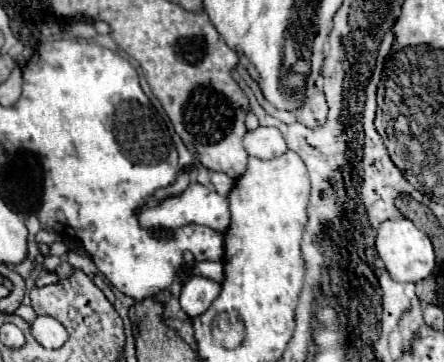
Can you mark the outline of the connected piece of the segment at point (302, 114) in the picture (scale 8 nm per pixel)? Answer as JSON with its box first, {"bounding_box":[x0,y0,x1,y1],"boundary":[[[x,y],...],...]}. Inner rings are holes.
{"bounding_box":[297,88,327,128],"boundary":[[[311,88],[307,92],[307,100],[301,104],[301,108],[297,108],[297,118],[305,126],[315,128],[315,126],[325,122],[325,116],[327,116],[325,96],[323,96],[323,92],[319,88]]]}

